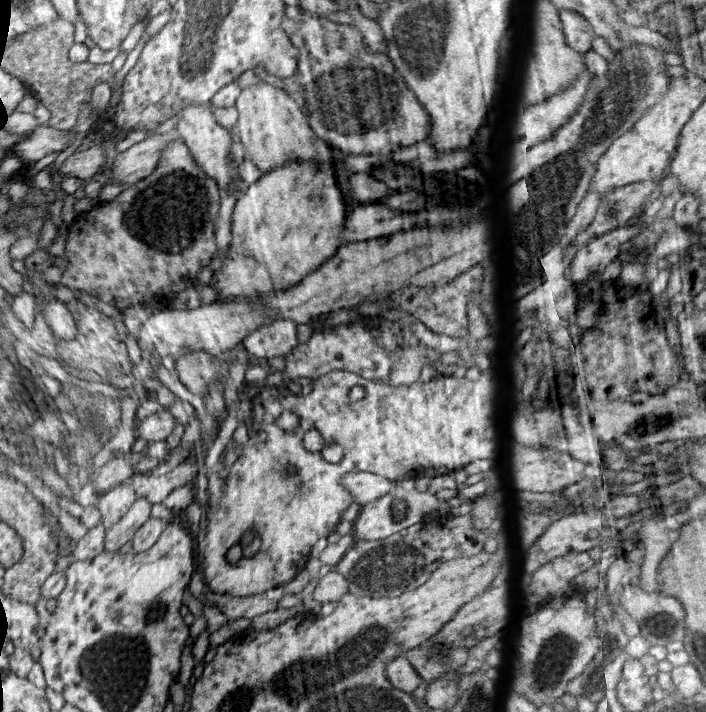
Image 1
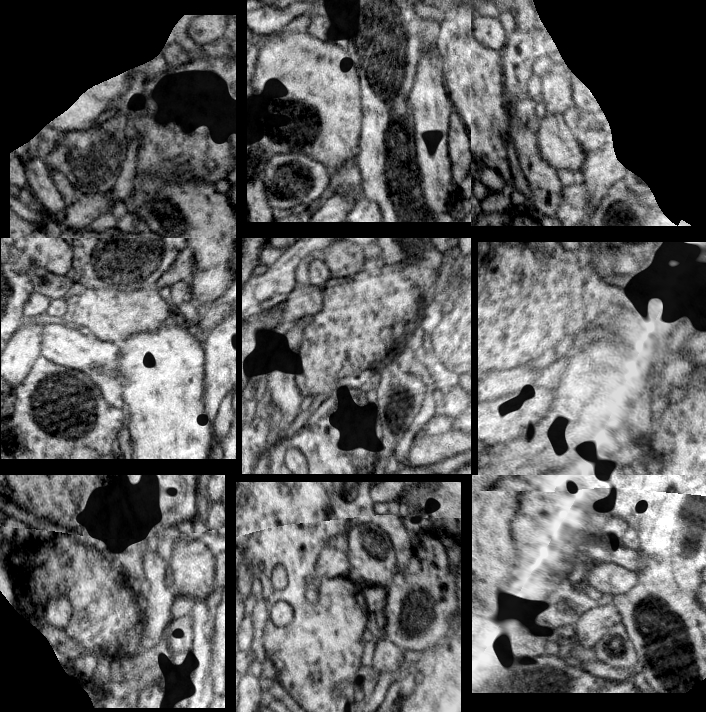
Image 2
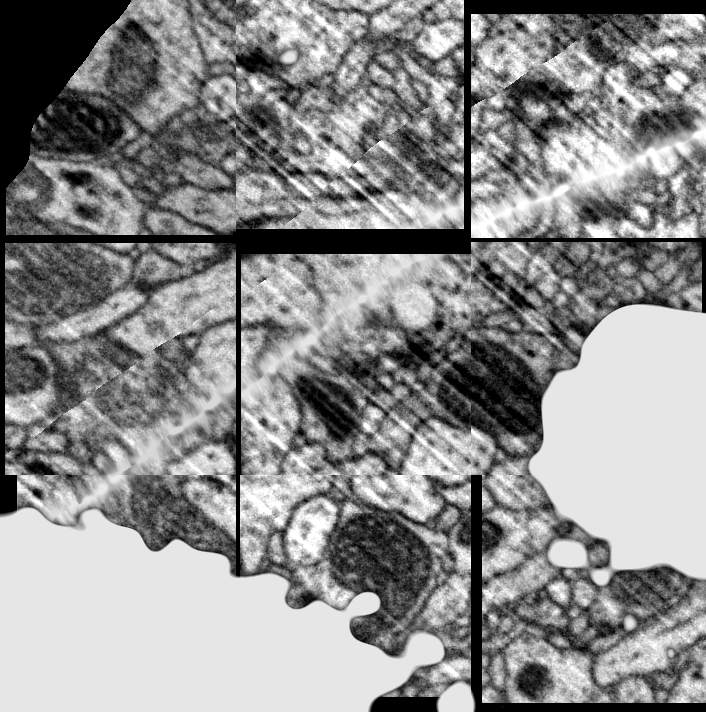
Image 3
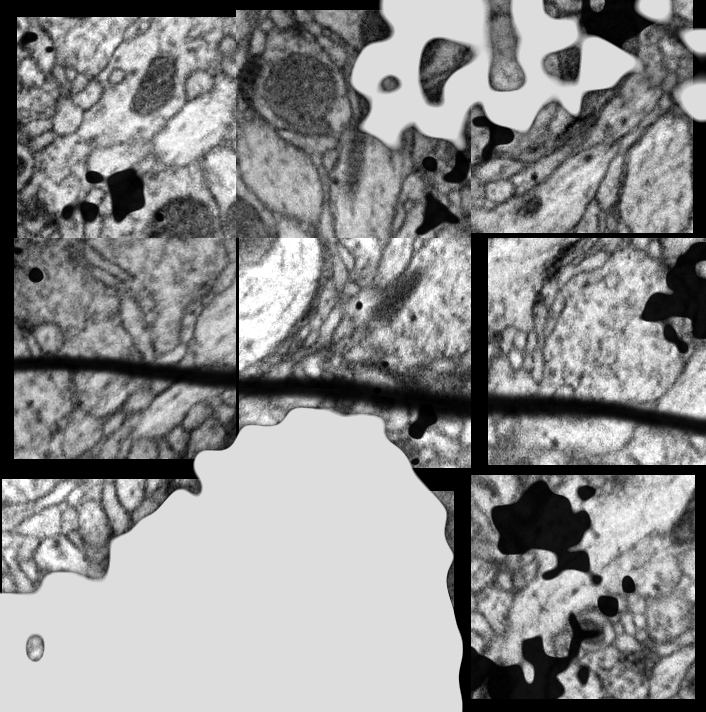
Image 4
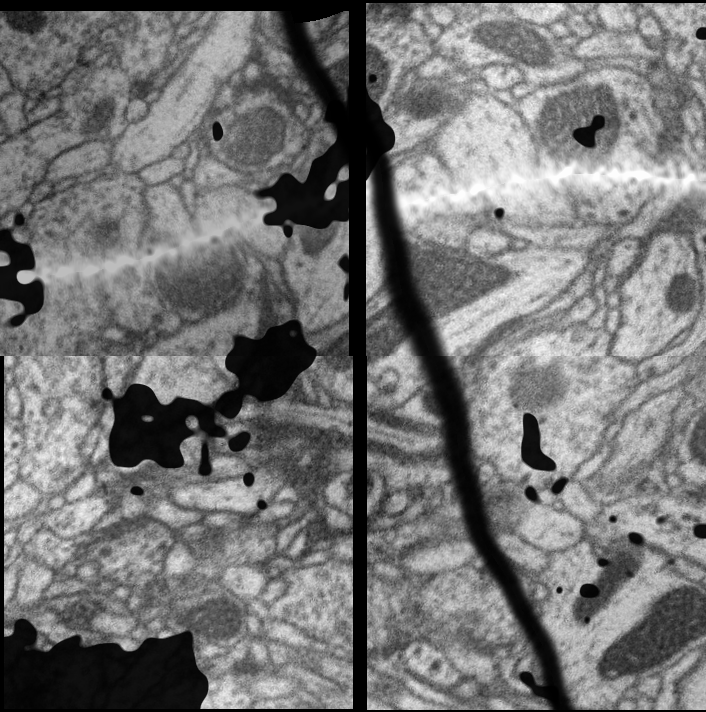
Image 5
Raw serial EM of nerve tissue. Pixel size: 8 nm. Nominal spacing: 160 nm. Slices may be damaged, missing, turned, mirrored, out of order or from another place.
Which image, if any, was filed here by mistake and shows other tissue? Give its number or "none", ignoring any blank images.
3

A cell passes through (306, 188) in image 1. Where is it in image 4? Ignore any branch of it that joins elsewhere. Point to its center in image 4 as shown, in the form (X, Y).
(256, 314)

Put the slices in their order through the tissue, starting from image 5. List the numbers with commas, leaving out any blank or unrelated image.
5, 4, 2, 1

